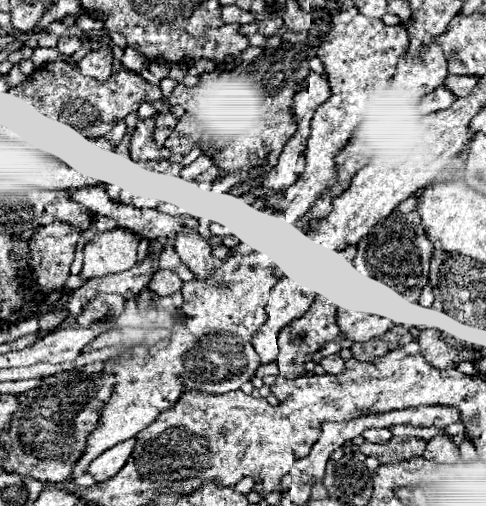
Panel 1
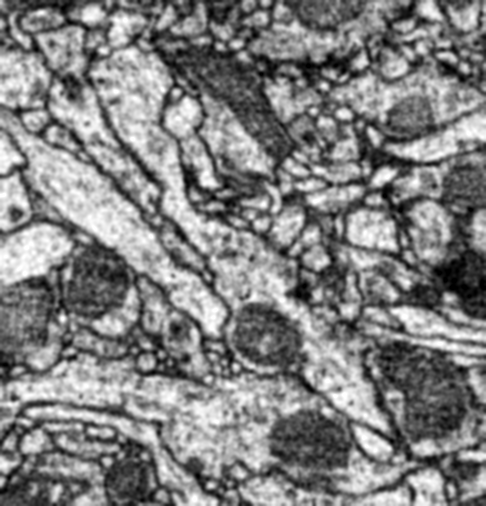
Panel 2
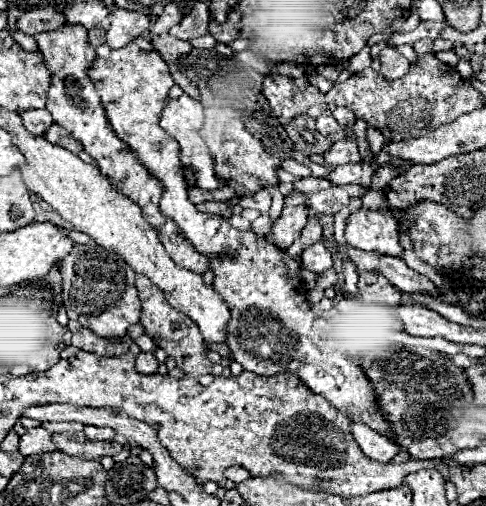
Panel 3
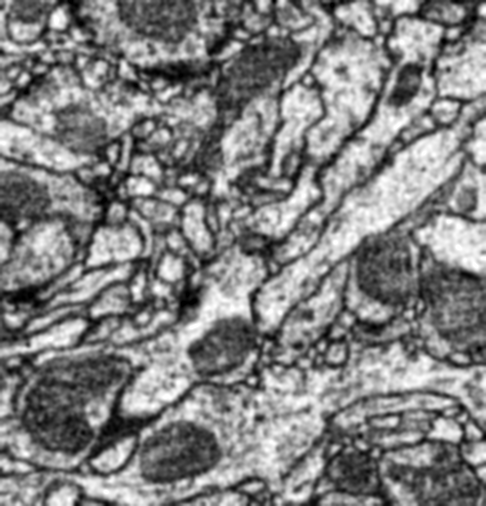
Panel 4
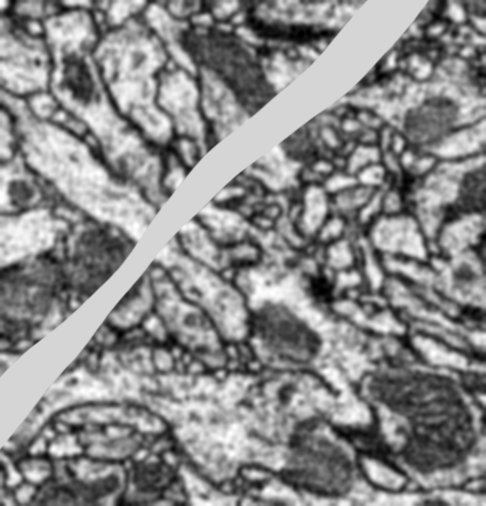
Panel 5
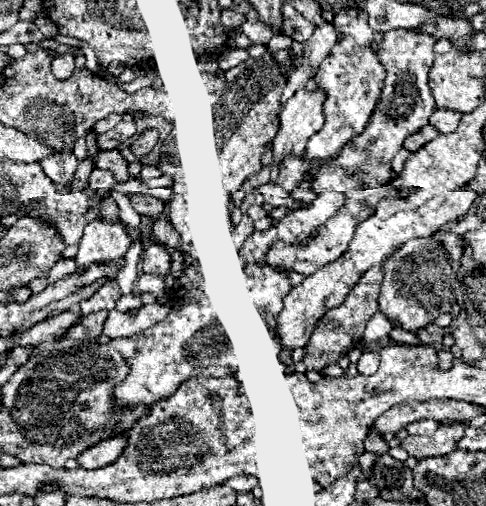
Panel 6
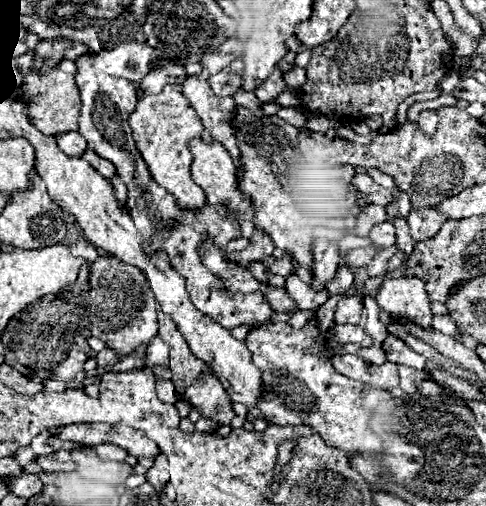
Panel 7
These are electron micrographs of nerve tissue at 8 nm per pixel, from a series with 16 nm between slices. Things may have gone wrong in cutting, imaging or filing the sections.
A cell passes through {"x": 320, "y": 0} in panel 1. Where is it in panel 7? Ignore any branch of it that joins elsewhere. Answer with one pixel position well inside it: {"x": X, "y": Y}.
{"x": 228, "y": 81}

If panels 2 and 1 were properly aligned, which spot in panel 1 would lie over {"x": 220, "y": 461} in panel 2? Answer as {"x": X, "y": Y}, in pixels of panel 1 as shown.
{"x": 264, "y": 476}

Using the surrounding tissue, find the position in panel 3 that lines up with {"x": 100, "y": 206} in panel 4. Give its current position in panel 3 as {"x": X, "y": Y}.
{"x": 388, "y": 195}

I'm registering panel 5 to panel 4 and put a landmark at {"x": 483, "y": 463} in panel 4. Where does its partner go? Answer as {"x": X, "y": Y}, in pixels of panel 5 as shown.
{"x": 28, "y": 480}

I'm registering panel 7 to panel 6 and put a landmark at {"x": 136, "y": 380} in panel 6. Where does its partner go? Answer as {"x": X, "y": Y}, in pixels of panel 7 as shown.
{"x": 363, "y": 432}

